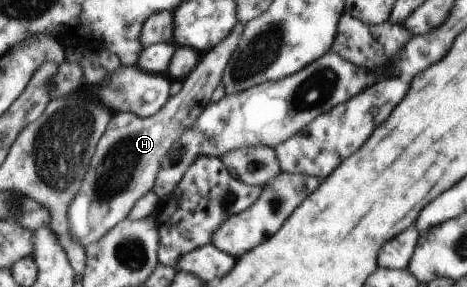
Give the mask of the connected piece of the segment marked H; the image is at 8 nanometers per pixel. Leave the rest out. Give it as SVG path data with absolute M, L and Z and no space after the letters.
M238 22L236 27L222 42L216 47L212 47L210 51L200 55L196 66L181 81L178 94L169 96L168 102L165 102L162 108L156 111L155 115L141 117L136 113L129 112L116 112L114 114L107 131L104 133L103 138L100 139L95 158L91 162L90 171L84 177L83 187L80 189L79 195L72 201L69 211L73 237L85 244L85 247L98 242L117 224L125 221L130 216L131 210L139 207L139 202L143 196L154 190L162 159L170 148L174 146L175 140L178 140L180 135L199 118L199 114L204 110L204 106L210 103L210 94L220 84L224 67L227 66L228 59L231 58L231 54L239 43L239 36L243 34L243 26L244 24Z

